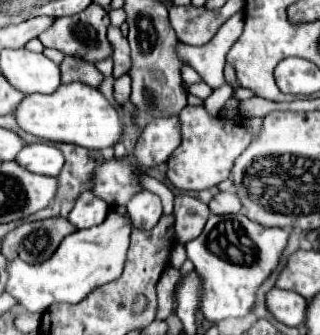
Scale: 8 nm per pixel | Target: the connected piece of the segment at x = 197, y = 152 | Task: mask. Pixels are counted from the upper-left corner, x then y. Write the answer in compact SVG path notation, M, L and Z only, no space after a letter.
M187 105L179 113L179 119L181 119L183 141L169 157L169 169L167 169L169 181L183 191L203 191L225 181L231 175L231 167L235 159L251 143L251 135L241 125L241 119L239 117L237 119L223 119L223 117L211 119L203 105L199 107Z

